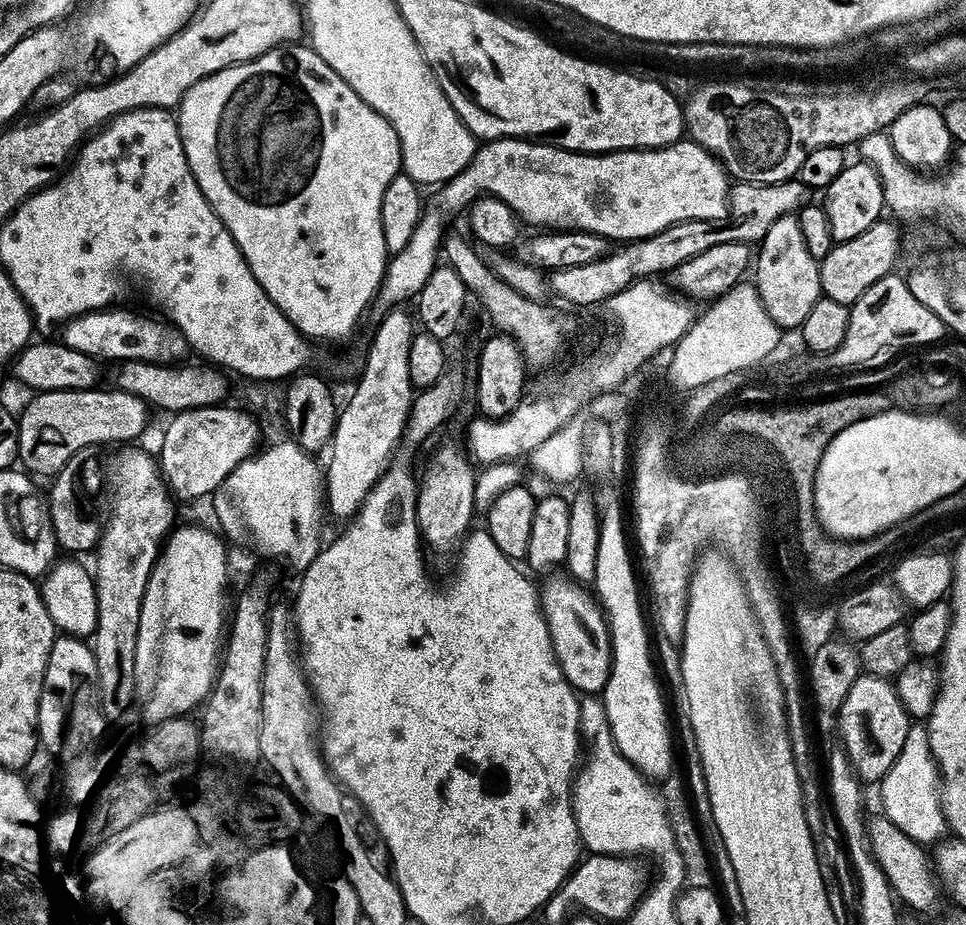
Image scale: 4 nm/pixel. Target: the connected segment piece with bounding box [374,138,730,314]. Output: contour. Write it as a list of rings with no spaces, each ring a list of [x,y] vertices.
[[[505,138],[503,140],[494,140],[485,143],[483,146],[477,147],[476,156],[470,162],[470,166],[468,167],[468,169],[464,173],[462,173],[457,180],[452,180],[450,183],[448,183],[448,185],[441,187],[437,192],[440,192],[437,194],[437,196],[431,197],[429,195],[427,197],[424,206],[424,217],[422,217],[420,220],[420,225],[418,226],[418,230],[414,230],[414,238],[410,238],[410,246],[406,246],[406,250],[402,250],[401,252],[395,253],[395,255],[393,255],[391,259],[389,259],[388,261],[388,272],[385,274],[384,281],[382,282],[382,286],[380,287],[380,295],[377,296],[374,301],[375,307],[377,309],[379,307],[381,308],[382,310],[381,313],[387,314],[393,310],[399,309],[401,306],[407,305],[404,304],[407,302],[407,300],[415,301],[417,297],[419,297],[421,290],[426,286],[426,282],[430,282],[430,278],[432,277],[432,275],[434,275],[434,273],[436,273],[436,269],[438,267],[438,261],[436,261],[436,255],[438,257],[441,255],[442,245],[446,237],[446,229],[444,230],[444,227],[447,226],[448,220],[454,219],[455,216],[461,215],[460,217],[463,217],[465,213],[467,213],[469,209],[471,209],[472,205],[476,203],[477,199],[485,194],[489,196],[496,196],[502,202],[506,202],[506,206],[510,206],[510,210],[514,213],[517,220],[523,222],[525,225],[533,224],[533,226],[536,227],[536,230],[571,230],[572,232],[588,232],[590,235],[602,236],[611,242],[635,242],[637,240],[649,240],[652,236],[657,236],[659,232],[665,232],[666,229],[668,229],[670,226],[674,226],[675,224],[681,224],[682,222],[690,222],[691,220],[721,220],[722,218],[724,218],[728,213],[728,198],[730,195],[730,177],[728,173],[725,172],[723,164],[721,164],[720,161],[717,160],[715,156],[712,156],[710,153],[708,153],[702,145],[695,142],[681,142],[679,144],[671,144],[669,148],[653,148],[651,150],[641,150],[638,152],[609,152],[602,156],[594,156],[582,152],[567,152],[564,148],[561,148],[559,146],[553,146],[551,143],[548,142],[533,142],[531,139],[528,138]]]

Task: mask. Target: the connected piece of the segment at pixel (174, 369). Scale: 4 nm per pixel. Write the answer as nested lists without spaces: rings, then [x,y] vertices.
[[[142,361],[126,362],[119,369],[121,372],[116,386],[119,391],[134,394],[153,407],[158,406],[168,410],[170,414],[179,414],[190,409],[219,407],[227,401],[225,399],[230,392],[230,384],[227,380],[229,377],[215,367],[201,365],[167,366]]]

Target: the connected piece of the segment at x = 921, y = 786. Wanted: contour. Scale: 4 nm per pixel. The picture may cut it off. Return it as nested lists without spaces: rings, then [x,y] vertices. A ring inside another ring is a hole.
[[[912,727],[906,738],[906,746],[902,746],[902,754],[898,754],[898,762],[894,762],[890,774],[882,781],[882,788],[884,788],[883,815],[914,843],[936,846],[945,839],[944,832],[949,831],[949,826],[944,816],[940,768],[930,750],[927,727]]]

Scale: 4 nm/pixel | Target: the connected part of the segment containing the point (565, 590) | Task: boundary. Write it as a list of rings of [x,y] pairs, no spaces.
[[[569,575],[552,577],[541,587],[541,608],[547,620],[555,656],[577,693],[601,695],[611,676],[612,637],[598,598]]]

